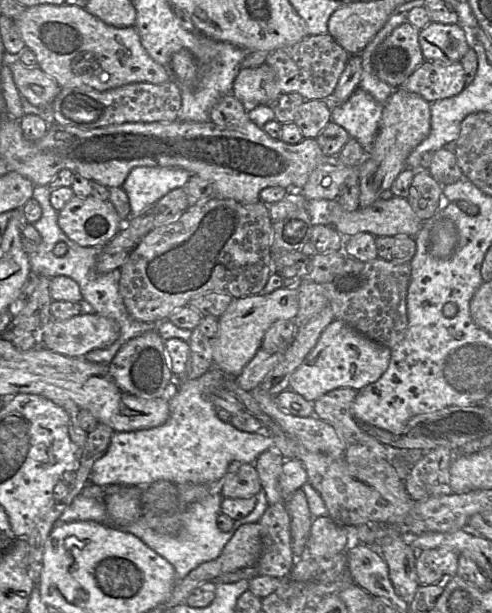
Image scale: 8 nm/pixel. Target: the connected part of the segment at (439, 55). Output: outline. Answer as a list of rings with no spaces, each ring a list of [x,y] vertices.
[[[431,22],[419,32],[424,61],[459,62],[471,48],[471,40],[457,24]]]

